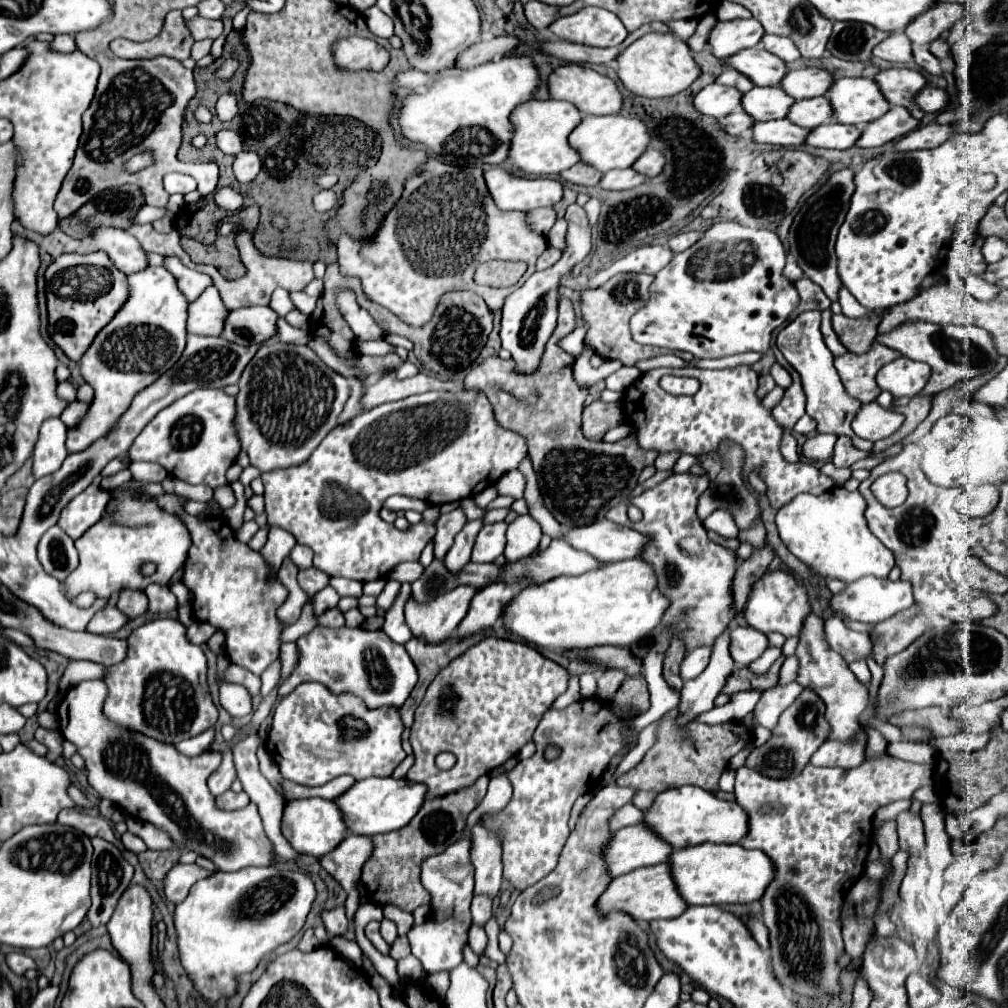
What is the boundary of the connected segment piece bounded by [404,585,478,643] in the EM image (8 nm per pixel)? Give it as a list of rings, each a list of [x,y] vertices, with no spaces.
[[[458,585],[454,591],[438,595],[430,601],[418,603],[414,597],[406,601],[404,615],[406,623],[412,629],[414,637],[426,637],[426,641],[438,643],[448,639],[458,623],[466,617],[472,597],[478,593],[478,587]]]

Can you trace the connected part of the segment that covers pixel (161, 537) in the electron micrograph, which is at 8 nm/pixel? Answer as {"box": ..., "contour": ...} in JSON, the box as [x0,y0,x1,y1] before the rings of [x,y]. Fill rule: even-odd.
{"box":[66,490,190,597],"contour":[[[137,490],[120,492],[118,510],[112,519],[102,519],[92,525],[78,541],[80,565],[68,575],[66,591],[94,591],[102,597],[118,589],[144,589],[150,583],[166,585],[170,577],[184,565],[190,549],[190,533],[186,525],[152,501],[135,499]],[[144,563],[154,563],[156,573],[150,577],[140,575]]]}

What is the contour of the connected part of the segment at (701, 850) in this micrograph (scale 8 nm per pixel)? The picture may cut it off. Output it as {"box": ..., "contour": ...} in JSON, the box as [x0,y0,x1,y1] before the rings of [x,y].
{"box":[670,843,774,905],"contour":[[[702,843],[674,851],[670,857],[672,875],[680,895],[688,905],[746,905],[760,901],[774,879],[774,863],[764,851],[750,851],[742,845]]]}

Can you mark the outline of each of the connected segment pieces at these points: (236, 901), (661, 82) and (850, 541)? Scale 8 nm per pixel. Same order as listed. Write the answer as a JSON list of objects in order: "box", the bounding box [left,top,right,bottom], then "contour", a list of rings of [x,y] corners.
[{"box":[174,867,316,1005],"contour":[[[246,867],[236,873],[220,871],[208,879],[196,881],[188,897],[174,909],[174,929],[180,963],[188,979],[194,983],[198,997],[208,1005],[216,1005],[220,999],[228,1001],[230,997],[234,997],[238,977],[242,973],[252,973],[264,955],[268,955],[278,945],[288,943],[302,929],[314,897],[316,891],[310,877],[298,871],[276,867]]]},{"box":[616,33,702,97],"contour":[[[648,33],[640,37],[618,55],[616,63],[624,87],[640,97],[672,97],[686,91],[702,73],[688,43],[678,39],[674,33]]]},{"box":[776,487,894,583],"contour":[[[834,487],[822,495],[800,493],[778,509],[776,525],[786,547],[812,571],[826,579],[850,583],[870,573],[890,573],[894,567],[894,555],[870,533],[864,511],[866,499],[858,491],[850,493]]]}]

